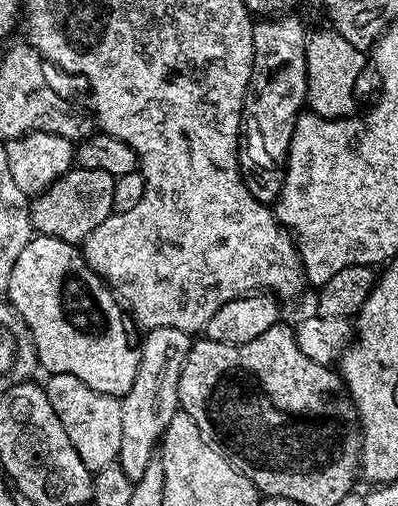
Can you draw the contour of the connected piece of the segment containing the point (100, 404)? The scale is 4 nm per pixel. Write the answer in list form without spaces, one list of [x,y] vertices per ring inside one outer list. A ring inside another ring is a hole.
[[[50,373],[46,377],[45,391],[49,398],[49,406],[61,418],[61,426],[65,426],[65,434],[73,442],[76,459],[89,470],[88,473],[100,472],[105,466],[118,459],[121,446],[121,404],[122,401],[111,395],[101,395],[85,386],[73,374]]]

